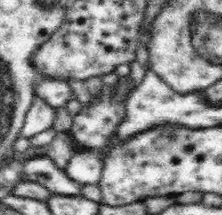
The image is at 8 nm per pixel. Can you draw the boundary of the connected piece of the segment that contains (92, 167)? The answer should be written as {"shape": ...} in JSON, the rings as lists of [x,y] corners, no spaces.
{"shape":[[[78,150],[65,164],[65,173],[80,185],[98,185],[103,166],[103,153],[93,150]]]}

